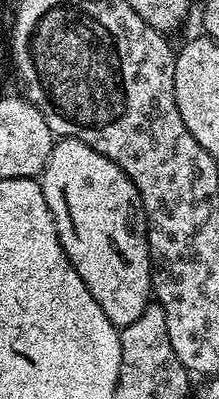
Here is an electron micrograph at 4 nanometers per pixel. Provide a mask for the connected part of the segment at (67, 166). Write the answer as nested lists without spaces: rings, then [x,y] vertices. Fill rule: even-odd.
[[[58,138],[53,144],[49,160],[39,176],[41,192],[49,206],[51,217],[57,226],[57,236],[61,248],[67,253],[71,265],[83,277],[83,285],[95,297],[99,309],[107,313],[107,321],[120,329],[131,325],[139,318],[139,313],[151,302],[153,275],[149,258],[149,227],[145,224],[145,210],[141,204],[135,185],[103,153],[91,149],[78,139]]]

